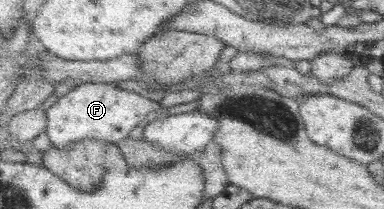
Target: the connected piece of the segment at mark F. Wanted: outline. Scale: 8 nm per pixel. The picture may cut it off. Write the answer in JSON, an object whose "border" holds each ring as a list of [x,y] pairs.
{"border":[[[82,83],[48,110],[47,134],[59,149],[71,149],[80,141],[98,139],[118,144],[126,140],[134,128],[146,124],[147,120],[164,109],[161,102],[154,102],[138,92],[130,92],[116,83]]]}

